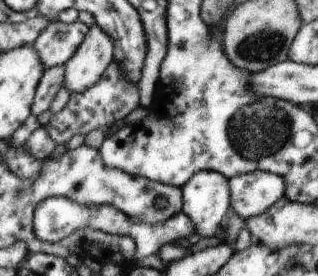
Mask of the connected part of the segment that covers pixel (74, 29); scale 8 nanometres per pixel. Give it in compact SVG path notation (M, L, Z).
M57 20L47 24L32 44L42 61L43 71L64 64L82 44L88 32L88 27L78 20L70 24Z

